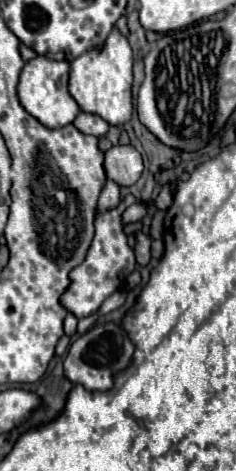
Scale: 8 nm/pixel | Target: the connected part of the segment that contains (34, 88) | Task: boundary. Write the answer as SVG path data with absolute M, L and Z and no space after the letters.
M34 57L30 59L22 73L18 83L18 97L22 107L36 117L46 127L64 127L74 121L74 117L80 113L80 107L68 93L68 77L70 77L70 63L68 61L52 61L46 57Z

